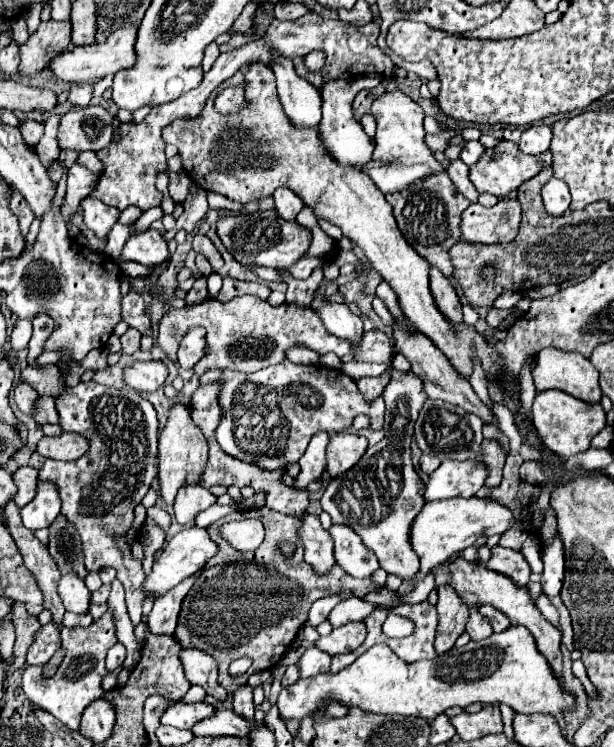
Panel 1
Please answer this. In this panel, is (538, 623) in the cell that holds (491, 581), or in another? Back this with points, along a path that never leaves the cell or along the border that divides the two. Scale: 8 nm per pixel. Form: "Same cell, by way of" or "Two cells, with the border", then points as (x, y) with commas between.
Same cell, by way of (511, 606)

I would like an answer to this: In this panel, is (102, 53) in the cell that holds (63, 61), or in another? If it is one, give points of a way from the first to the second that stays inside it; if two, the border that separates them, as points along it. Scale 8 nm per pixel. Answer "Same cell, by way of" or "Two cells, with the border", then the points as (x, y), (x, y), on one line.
Same cell, by way of (82, 57)

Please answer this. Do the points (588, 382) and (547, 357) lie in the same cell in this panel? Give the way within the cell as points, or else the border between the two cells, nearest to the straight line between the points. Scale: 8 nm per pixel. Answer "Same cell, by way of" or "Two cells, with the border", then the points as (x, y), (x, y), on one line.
Same cell, by way of (573, 373)

